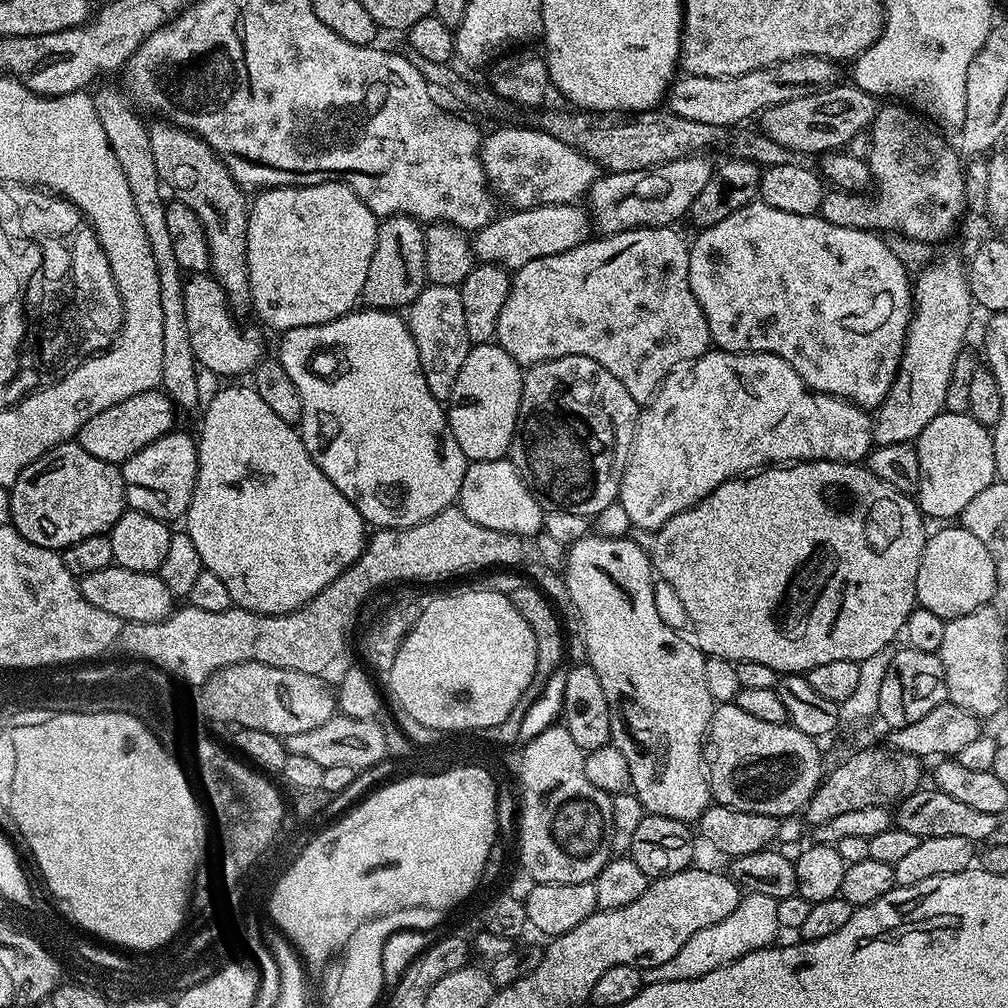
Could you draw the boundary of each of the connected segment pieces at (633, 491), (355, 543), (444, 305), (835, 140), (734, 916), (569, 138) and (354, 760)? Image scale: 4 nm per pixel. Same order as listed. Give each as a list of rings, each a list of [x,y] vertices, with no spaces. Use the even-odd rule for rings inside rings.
[[[709,350],[696,360],[690,360],[686,364],[672,369],[660,387],[657,388],[652,399],[643,405],[636,421],[636,435],[632,441],[632,450],[628,454],[628,464],[624,467],[622,474],[618,503],[622,506],[622,510],[626,510],[626,518],[630,518],[633,529],[645,528],[648,534],[652,534],[670,518],[674,518],[674,514],[692,508],[699,500],[705,500],[715,488],[722,486],[722,482],[734,480],[736,477],[751,473],[753,470],[760,470],[765,466],[780,466],[785,462],[803,462],[806,460],[837,460],[843,464],[863,461],[873,447],[872,422],[873,417],[857,404],[851,404],[849,400],[839,400],[836,396],[828,396],[825,392],[813,392],[808,385],[802,382],[802,378],[798,378],[798,374],[786,361],[774,354]]]
[[[221,387],[210,403],[203,409],[204,421],[200,424],[200,436],[198,435],[198,470],[196,471],[196,489],[192,495],[192,501],[188,507],[186,517],[186,531],[193,540],[194,548],[198,552],[201,565],[207,571],[218,574],[222,578],[222,586],[230,590],[230,598],[237,608],[244,608],[247,612],[257,612],[263,616],[277,616],[292,612],[301,608],[310,598],[314,598],[325,586],[338,574],[342,574],[357,558],[364,553],[366,543],[366,522],[360,516],[359,510],[338,491],[322,474],[322,470],[308,456],[304,444],[300,440],[300,433],[293,425],[286,423],[262,398],[258,398],[255,387],[248,388],[224,388]]]
[[[428,284],[406,308],[406,323],[417,347],[418,362],[422,366],[422,374],[426,378],[426,386],[430,386],[430,394],[438,401],[447,401],[450,390],[454,386],[454,378],[458,378],[458,370],[462,370],[462,362],[468,356],[470,341],[466,334],[466,316],[462,314],[462,294],[457,286],[438,286]]]
[[[851,82],[838,84],[823,90],[805,91],[790,102],[771,104],[758,117],[759,131],[779,146],[803,154],[832,154],[843,149],[840,148],[843,144],[850,143],[863,128],[865,131],[871,125],[878,100]]]
[[[748,892],[740,904],[722,922],[714,922],[714,926],[706,926],[706,930],[698,930],[690,942],[670,958],[670,962],[662,962],[653,968],[645,968],[642,972],[644,984],[658,982],[674,982],[675,980],[693,980],[702,978],[702,974],[710,974],[710,970],[718,970],[754,950],[762,950],[773,943],[776,932],[781,931],[778,922],[778,906],[776,900],[766,894]]]
[[[546,112],[540,124],[543,131],[560,141],[572,144],[608,172],[633,172],[653,168],[655,165],[665,164],[680,157],[707,151],[706,148],[710,146],[724,144],[732,135],[731,129],[726,127],[692,122],[690,119],[678,118],[674,115],[669,115],[667,119],[668,122],[652,120],[588,128],[568,112]]]
[[[334,714],[322,726],[314,726],[314,730],[302,730],[302,734],[290,734],[283,737],[282,743],[287,755],[300,756],[301,761],[318,762],[318,766],[350,766],[361,770],[374,767],[385,759],[386,745],[384,732],[375,720],[359,720]]]

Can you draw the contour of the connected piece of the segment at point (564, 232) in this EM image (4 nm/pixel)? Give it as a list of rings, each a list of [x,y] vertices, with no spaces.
[[[576,202],[517,208],[505,213],[505,216],[497,215],[471,237],[472,255],[479,263],[498,264],[505,270],[515,270],[526,266],[526,262],[534,262],[534,258],[562,254],[574,246],[583,244],[590,236],[589,217],[585,209]]]

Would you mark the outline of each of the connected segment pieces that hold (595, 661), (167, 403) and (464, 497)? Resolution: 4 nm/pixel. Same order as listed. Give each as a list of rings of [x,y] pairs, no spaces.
[[[593,534],[585,540],[576,540],[567,549],[563,572],[568,596],[584,627],[587,663],[598,674],[602,694],[606,694],[612,731],[610,742],[622,750],[622,758],[626,758],[626,766],[630,766],[631,791],[640,799],[645,813],[685,822],[699,821],[700,815],[713,803],[702,763],[702,741],[708,734],[714,711],[714,702],[706,687],[704,653],[695,643],[688,641],[687,644],[660,617],[649,553],[645,549],[643,552],[632,538]]]
[[[153,390],[134,394],[102,410],[102,414],[94,414],[94,418],[90,418],[90,422],[86,422],[86,426],[80,428],[78,443],[90,454],[94,454],[94,458],[102,458],[106,462],[120,466],[150,442],[173,431],[172,412],[174,405],[163,391]]]
[[[511,459],[477,460],[464,469],[458,507],[466,514],[466,518],[470,518],[470,522],[478,522],[478,526],[509,532],[521,538],[532,538],[542,528],[540,508],[535,499],[537,497],[520,479]]]

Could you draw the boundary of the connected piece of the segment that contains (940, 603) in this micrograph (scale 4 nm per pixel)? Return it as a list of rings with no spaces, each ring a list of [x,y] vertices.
[[[953,526],[940,528],[929,535],[924,542],[922,558],[916,579],[916,598],[919,607],[934,614],[951,618],[970,614],[976,608],[983,608],[996,595],[998,575],[997,557],[970,530]]]

